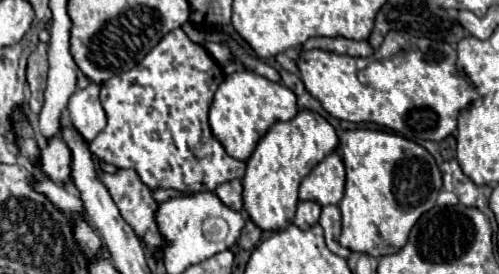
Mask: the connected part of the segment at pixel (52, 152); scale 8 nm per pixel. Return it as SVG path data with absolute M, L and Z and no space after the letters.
M60 137L46 139L40 147L40 175L48 175L54 183L70 183L70 151Z

